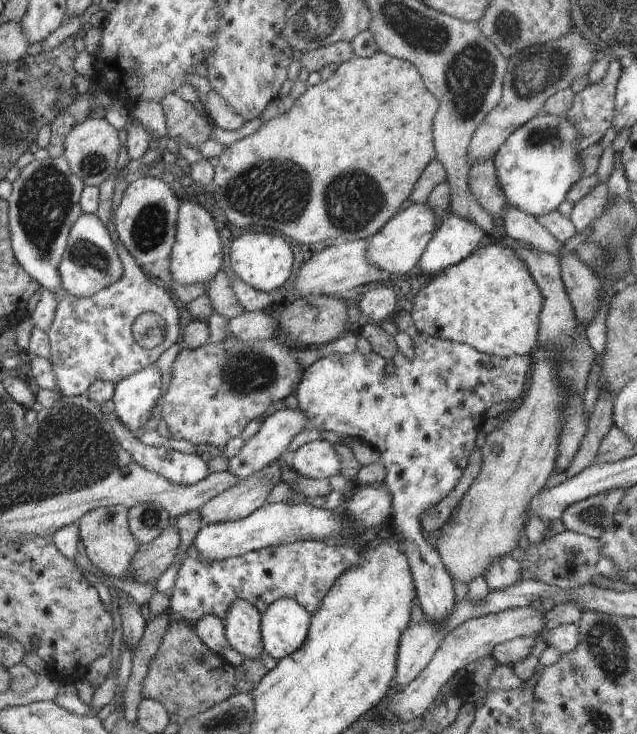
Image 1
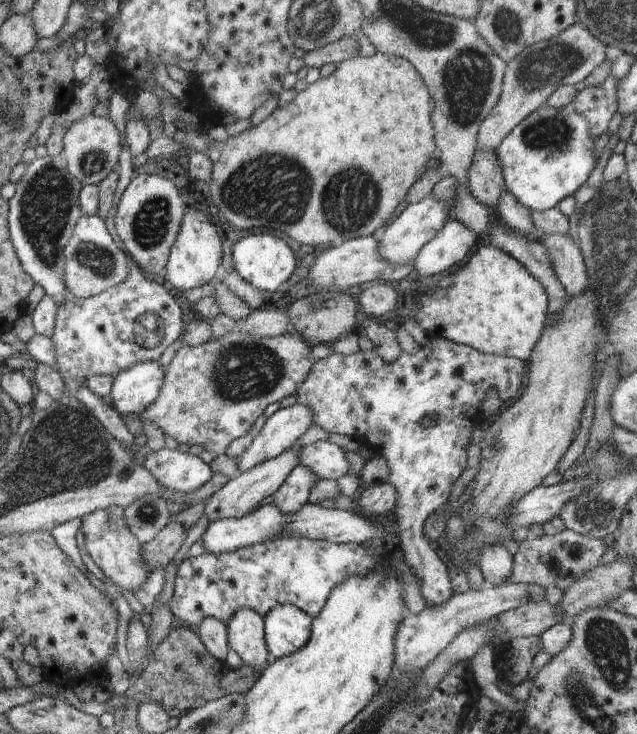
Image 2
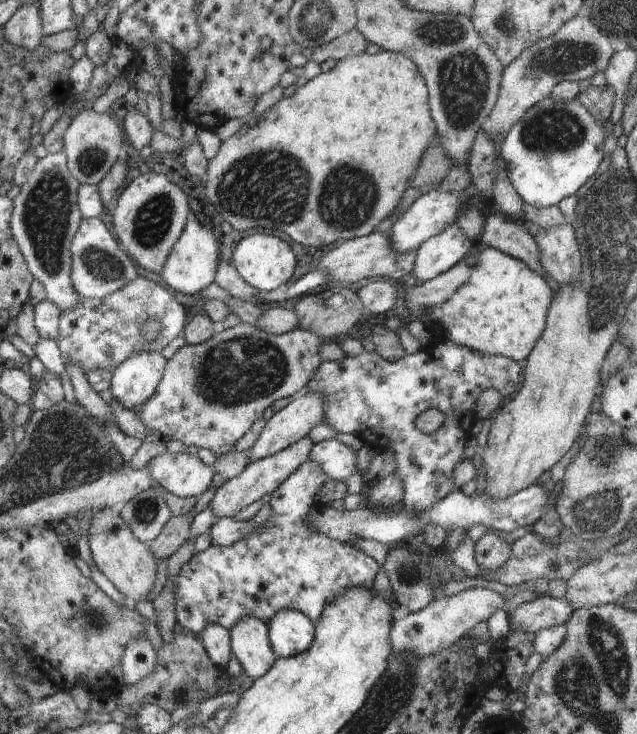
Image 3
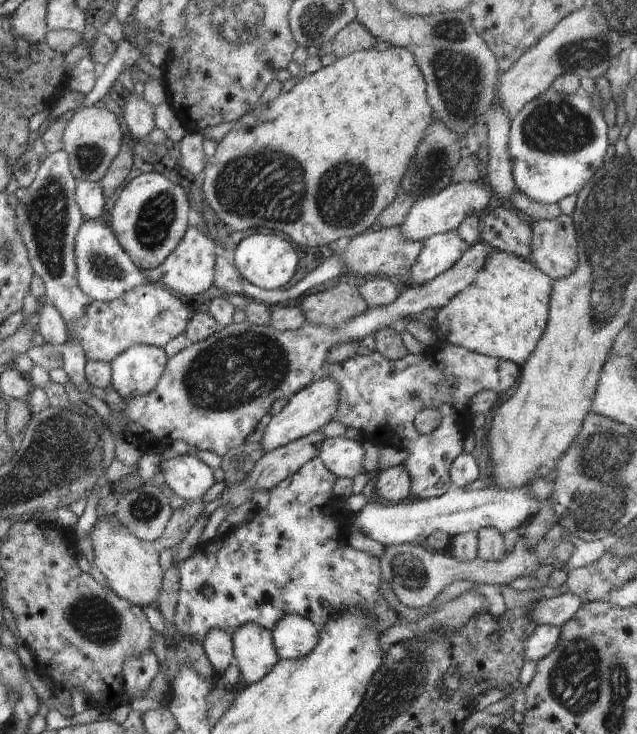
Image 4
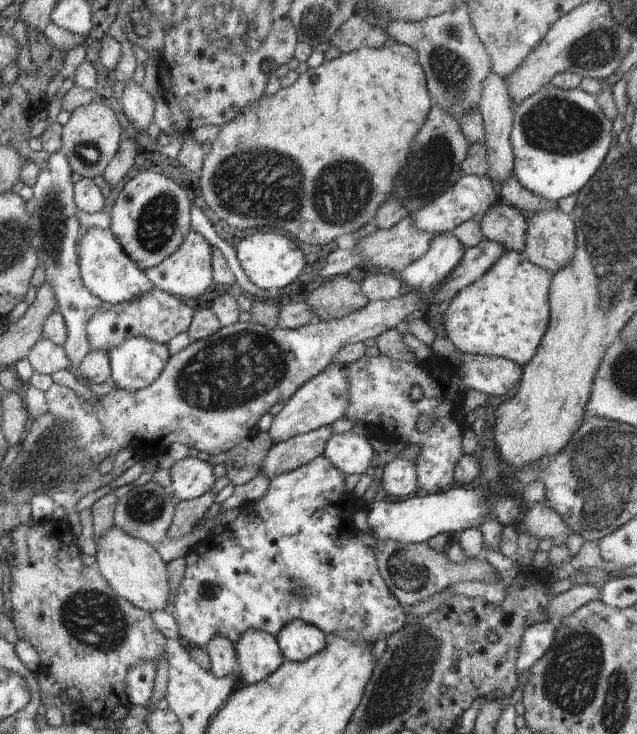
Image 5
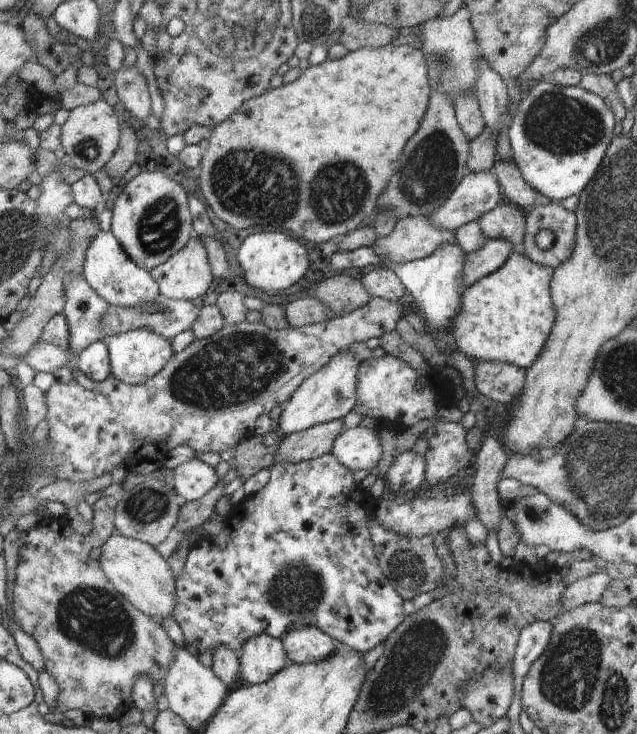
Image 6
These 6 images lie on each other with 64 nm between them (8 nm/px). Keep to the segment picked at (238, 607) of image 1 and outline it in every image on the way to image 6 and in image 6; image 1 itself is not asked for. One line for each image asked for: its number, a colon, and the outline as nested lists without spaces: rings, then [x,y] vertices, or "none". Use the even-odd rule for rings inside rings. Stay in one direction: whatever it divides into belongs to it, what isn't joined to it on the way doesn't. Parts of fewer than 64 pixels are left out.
2: [[[239,608],[225,626],[229,650],[239,654],[245,666],[253,666],[253,670],[261,674],[271,660],[271,654],[265,644],[263,616],[259,616],[255,610]]]
3: [[[251,616],[239,618],[229,630],[231,656],[239,660],[243,672],[253,680],[261,678],[277,660],[267,636],[267,624]]]
4: [[[257,624],[239,626],[231,634],[231,644],[235,656],[233,660],[247,686],[259,682],[279,662],[279,656],[271,640],[271,632],[263,626]]]
5: [[[261,630],[239,634],[239,640],[233,646],[237,658],[237,678],[243,678],[249,686],[263,682],[285,660],[275,638]]]
6: [[[259,634],[243,642],[237,658],[239,678],[251,686],[267,682],[273,674],[277,674],[289,664],[281,640],[265,634]]]

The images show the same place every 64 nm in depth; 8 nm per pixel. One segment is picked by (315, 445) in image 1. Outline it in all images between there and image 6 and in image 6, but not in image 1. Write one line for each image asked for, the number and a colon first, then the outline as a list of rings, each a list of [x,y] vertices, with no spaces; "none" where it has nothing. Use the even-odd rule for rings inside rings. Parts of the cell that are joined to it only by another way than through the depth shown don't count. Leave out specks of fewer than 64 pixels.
2: [[[315,442],[311,446],[305,446],[299,450],[297,466],[303,466],[311,470],[319,480],[337,480],[347,474],[349,462],[345,458],[343,448],[331,444],[331,442]]]
3: [[[325,440],[325,442],[315,444],[307,462],[319,464],[321,470],[325,472],[327,480],[331,478],[331,480],[345,482],[351,474],[357,472],[355,452],[337,440]]]
4: [[[333,438],[333,440],[323,440],[317,452],[317,458],[323,460],[323,466],[335,474],[337,478],[353,478],[357,474],[363,472],[363,444],[361,442],[353,442],[353,440],[345,440],[341,438]]]
5: [[[353,432],[331,436],[325,442],[323,458],[331,462],[341,474],[365,474],[371,472],[371,460],[373,460],[373,448],[369,444],[369,434],[355,436]]]
6: [[[359,426],[343,430],[335,438],[331,452],[335,460],[351,472],[355,470],[375,472],[375,466],[381,460],[381,446],[377,434],[379,434],[377,430],[367,430]]]

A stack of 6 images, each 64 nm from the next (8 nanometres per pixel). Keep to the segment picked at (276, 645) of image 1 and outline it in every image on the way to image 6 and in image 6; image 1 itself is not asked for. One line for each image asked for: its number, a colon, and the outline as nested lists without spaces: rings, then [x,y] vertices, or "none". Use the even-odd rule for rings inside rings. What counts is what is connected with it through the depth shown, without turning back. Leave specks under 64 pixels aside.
2: [[[275,606],[265,618],[265,644],[271,660],[281,660],[303,648],[311,636],[311,616],[297,606]]]
3: [[[279,610],[267,622],[267,634],[271,650],[279,660],[309,650],[315,638],[315,626],[305,614],[297,610]]]
4: [[[287,614],[275,622],[271,640],[279,660],[297,660],[315,650],[319,642],[319,630],[309,618]]]
5: [[[291,620],[275,636],[279,652],[287,662],[303,662],[325,646],[325,634],[303,620]]]
6: [[[301,626],[287,632],[287,636],[281,638],[281,644],[289,664],[299,666],[331,658],[331,654],[335,654],[335,650],[339,650],[341,646],[341,642],[333,640],[315,626]]]

